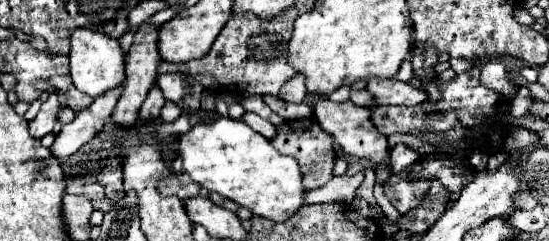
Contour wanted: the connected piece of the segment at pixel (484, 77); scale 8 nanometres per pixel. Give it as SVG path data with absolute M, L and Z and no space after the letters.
M492 57L486 59L486 63L480 67L482 75L480 75L480 83L486 87L492 87L494 91L502 93L506 99L510 99L510 95L516 95L516 85L512 85L506 77L506 65L502 61L502 57Z

